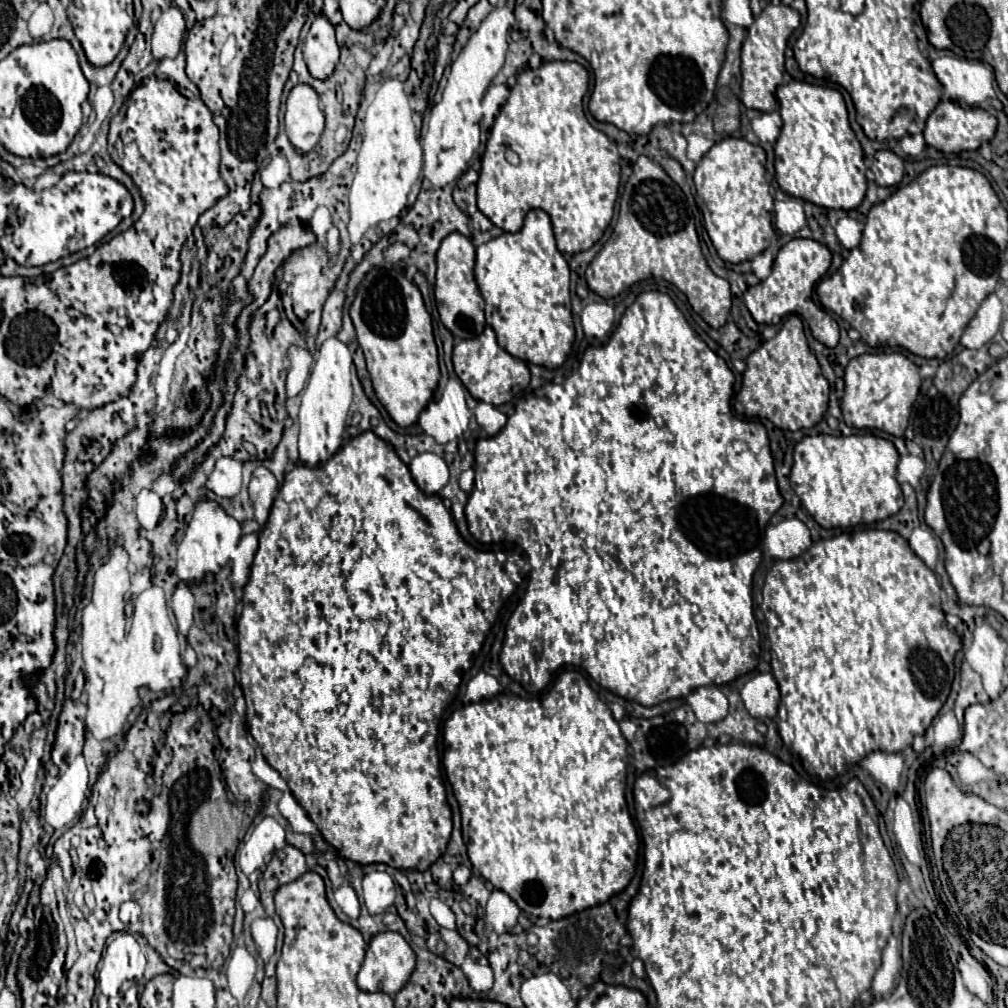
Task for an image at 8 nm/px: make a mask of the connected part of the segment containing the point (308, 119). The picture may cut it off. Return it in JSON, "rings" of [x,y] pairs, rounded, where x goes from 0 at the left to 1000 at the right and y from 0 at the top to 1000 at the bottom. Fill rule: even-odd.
{"rings":[[[293,84],[285,96],[283,130],[289,144],[305,154],[320,132],[320,110],[316,106],[316,94],[307,84]]]}

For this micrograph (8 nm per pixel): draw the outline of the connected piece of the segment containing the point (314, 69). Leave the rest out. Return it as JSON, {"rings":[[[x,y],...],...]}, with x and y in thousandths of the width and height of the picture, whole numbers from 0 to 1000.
{"rings":[[[316,15],[309,25],[309,31],[301,43],[301,57],[307,72],[316,80],[322,80],[332,70],[336,61],[336,45],[332,41],[330,25],[320,15]]]}

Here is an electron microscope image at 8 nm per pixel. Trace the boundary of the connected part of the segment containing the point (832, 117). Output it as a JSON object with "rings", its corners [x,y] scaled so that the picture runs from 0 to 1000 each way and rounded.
{"rings":[[[785,80],[771,88],[777,128],[769,142],[769,172],[773,186],[793,197],[820,207],[844,209],[854,203],[860,178],[856,148],[842,126],[840,108],[830,88]]]}

